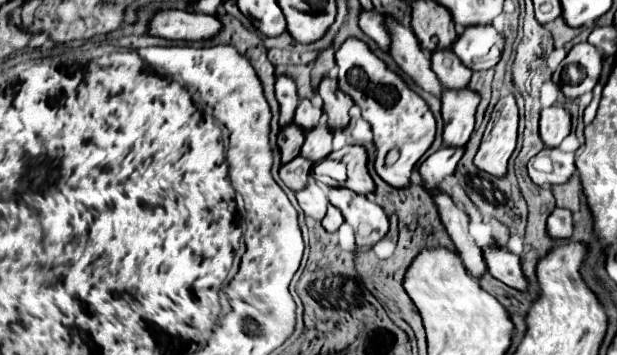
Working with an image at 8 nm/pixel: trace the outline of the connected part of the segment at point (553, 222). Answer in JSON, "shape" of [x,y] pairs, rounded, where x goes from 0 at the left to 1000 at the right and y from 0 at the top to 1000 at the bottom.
{"shape":[[[898,589],[888,611],[888,668],[898,679],[914,679],[927,668],[927,600],[921,589]]]}

